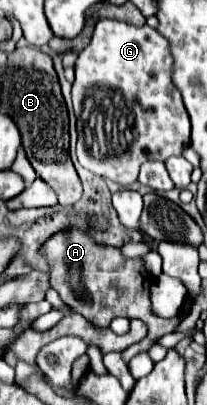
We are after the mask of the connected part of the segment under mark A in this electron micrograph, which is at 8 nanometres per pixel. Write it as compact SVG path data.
M69 228L53 234L41 248L39 254L45 256L49 264L49 284L59 292L61 300L73 310L85 316L89 322L101 328L109 327L116 317L137 318L147 324L147 336L122 352L126 364L139 352L149 348L163 334L175 332L181 324L181 316L159 318L151 308L149 272L143 268L140 258L125 259L119 248L99 244L89 232L79 228Z

